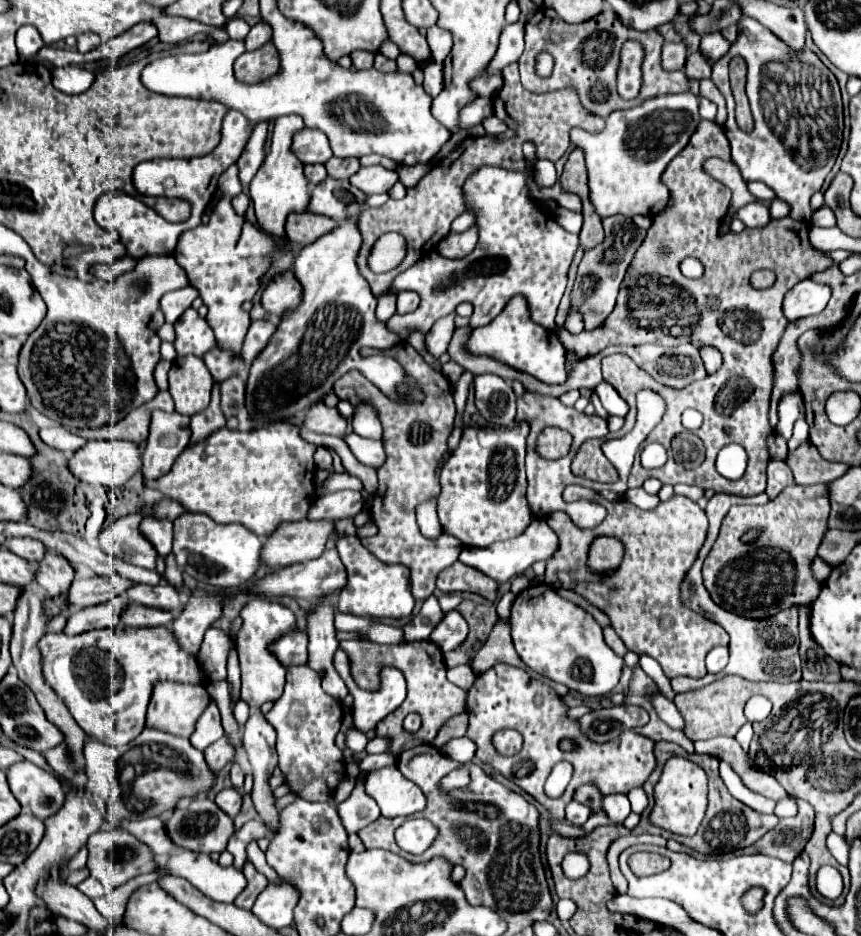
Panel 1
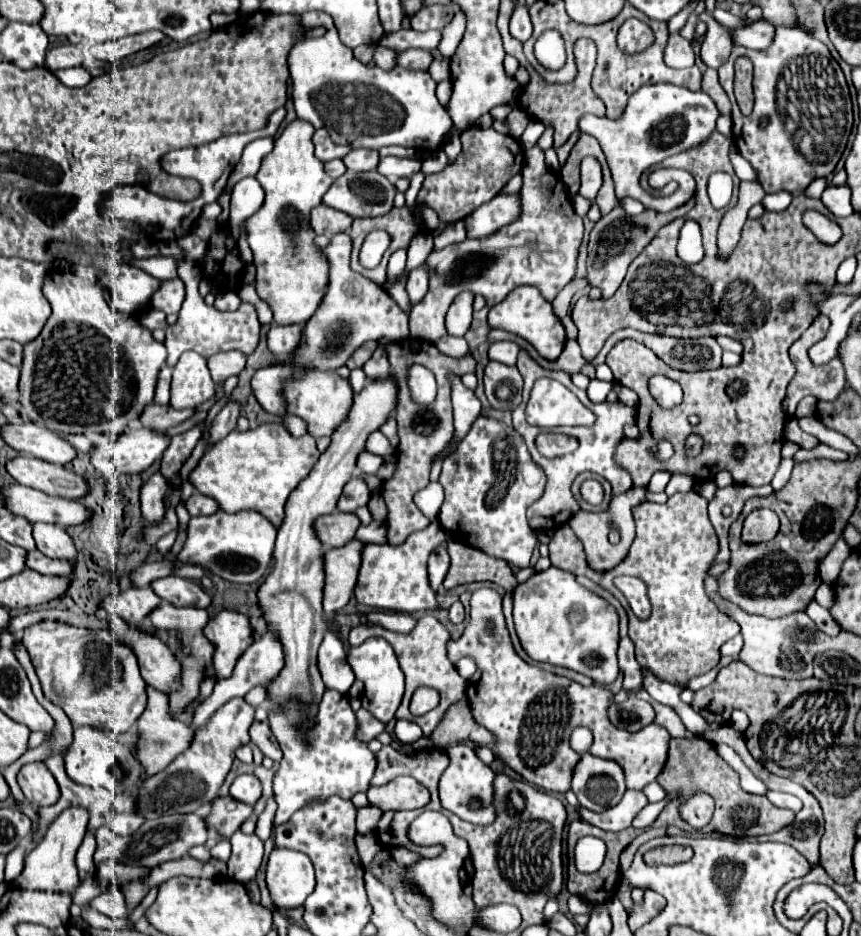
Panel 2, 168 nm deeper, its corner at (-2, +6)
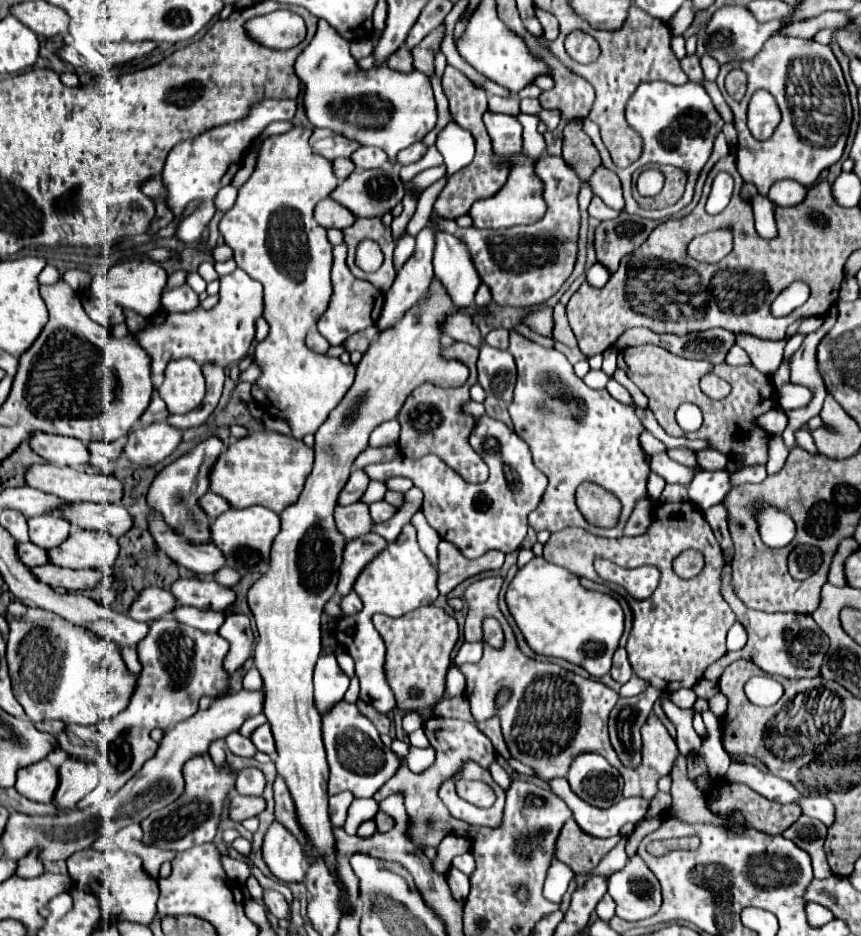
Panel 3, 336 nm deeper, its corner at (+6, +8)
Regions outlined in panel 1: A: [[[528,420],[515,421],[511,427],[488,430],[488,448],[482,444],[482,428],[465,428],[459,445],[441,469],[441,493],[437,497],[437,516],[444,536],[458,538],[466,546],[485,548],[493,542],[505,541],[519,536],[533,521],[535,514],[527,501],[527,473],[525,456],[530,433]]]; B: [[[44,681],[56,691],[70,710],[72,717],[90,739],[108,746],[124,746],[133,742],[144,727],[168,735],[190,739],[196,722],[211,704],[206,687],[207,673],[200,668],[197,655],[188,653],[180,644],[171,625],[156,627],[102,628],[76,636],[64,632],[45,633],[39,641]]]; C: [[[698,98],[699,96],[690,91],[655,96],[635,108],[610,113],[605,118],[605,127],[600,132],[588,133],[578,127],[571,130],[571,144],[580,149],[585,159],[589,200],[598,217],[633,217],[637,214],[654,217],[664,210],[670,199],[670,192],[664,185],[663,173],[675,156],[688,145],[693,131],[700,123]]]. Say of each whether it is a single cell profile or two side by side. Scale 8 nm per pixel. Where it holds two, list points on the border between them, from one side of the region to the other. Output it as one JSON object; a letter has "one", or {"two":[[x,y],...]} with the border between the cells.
{"A":"one","B":{"two":[[203,686],[190,683],[159,682],[151,691],[151,698],[144,716],[145,726]]},"C":"one"}

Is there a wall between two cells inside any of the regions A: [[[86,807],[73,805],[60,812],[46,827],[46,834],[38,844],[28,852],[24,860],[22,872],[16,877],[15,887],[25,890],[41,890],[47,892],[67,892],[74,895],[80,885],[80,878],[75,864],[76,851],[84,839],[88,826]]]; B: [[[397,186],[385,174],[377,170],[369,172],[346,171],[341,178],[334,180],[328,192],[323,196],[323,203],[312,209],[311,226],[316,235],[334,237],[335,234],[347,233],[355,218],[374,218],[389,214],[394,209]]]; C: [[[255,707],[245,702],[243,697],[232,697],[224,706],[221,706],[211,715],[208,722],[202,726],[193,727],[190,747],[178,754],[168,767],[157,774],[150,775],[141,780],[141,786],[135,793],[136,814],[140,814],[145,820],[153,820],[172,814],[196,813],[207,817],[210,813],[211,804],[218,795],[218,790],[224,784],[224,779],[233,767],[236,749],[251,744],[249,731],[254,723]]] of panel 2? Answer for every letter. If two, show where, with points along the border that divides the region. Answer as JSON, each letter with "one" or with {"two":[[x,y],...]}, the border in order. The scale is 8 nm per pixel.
{"A":"one","B":{"two":[[322,203],[345,211],[354,218]]},"C":"one"}

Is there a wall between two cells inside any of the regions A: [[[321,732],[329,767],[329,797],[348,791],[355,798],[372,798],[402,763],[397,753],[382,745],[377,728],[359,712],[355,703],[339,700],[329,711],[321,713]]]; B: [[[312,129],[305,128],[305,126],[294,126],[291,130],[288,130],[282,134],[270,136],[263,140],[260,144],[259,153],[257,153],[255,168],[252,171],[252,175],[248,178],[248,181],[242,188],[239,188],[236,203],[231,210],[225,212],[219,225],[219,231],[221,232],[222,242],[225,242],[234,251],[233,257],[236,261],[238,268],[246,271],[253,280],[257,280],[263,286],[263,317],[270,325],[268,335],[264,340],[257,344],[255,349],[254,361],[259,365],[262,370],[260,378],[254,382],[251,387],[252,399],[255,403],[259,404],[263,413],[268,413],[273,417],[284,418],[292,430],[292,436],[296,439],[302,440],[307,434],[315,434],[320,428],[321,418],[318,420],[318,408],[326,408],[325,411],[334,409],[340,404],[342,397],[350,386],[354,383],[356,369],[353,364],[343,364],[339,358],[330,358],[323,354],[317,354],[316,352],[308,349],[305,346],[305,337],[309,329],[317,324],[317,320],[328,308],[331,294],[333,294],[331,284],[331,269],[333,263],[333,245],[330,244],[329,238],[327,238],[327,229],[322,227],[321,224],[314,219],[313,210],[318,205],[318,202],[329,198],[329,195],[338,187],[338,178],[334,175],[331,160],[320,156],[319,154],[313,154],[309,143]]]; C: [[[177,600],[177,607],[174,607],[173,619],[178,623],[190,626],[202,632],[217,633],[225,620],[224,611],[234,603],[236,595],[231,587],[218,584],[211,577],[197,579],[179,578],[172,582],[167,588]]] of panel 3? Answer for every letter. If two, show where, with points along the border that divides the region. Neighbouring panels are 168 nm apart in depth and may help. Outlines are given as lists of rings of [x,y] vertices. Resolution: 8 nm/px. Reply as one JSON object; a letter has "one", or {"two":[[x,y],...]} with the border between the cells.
{"A":"one","B":"one","C":{"two":[[177,605],[192,605],[199,608],[223,611]]}}

